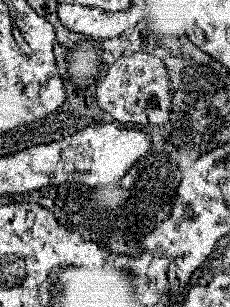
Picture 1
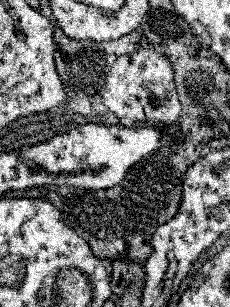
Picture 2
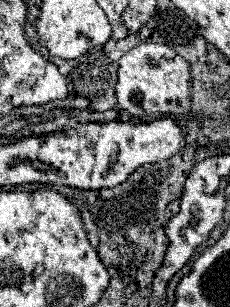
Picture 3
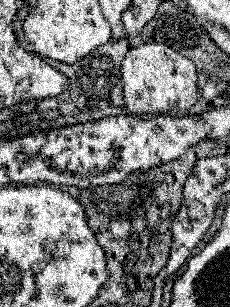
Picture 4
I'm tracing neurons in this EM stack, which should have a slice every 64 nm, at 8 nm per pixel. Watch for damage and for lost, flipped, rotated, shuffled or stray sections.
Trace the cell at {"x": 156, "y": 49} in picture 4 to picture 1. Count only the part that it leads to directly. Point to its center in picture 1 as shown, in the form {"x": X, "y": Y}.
{"x": 137, "y": 92}

